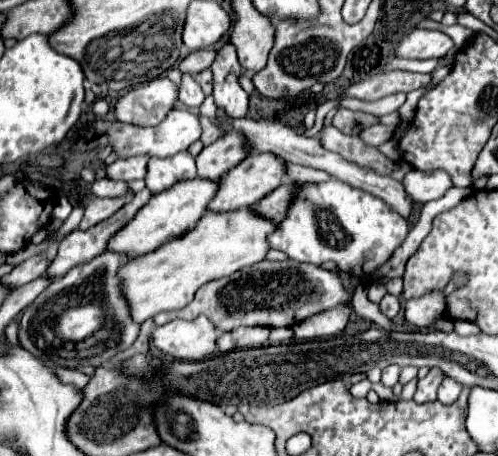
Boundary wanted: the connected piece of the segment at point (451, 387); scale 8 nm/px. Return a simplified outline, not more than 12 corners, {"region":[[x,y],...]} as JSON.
{"region":[[445,377],[439,387],[441,403],[449,405],[461,393],[461,383]]}

